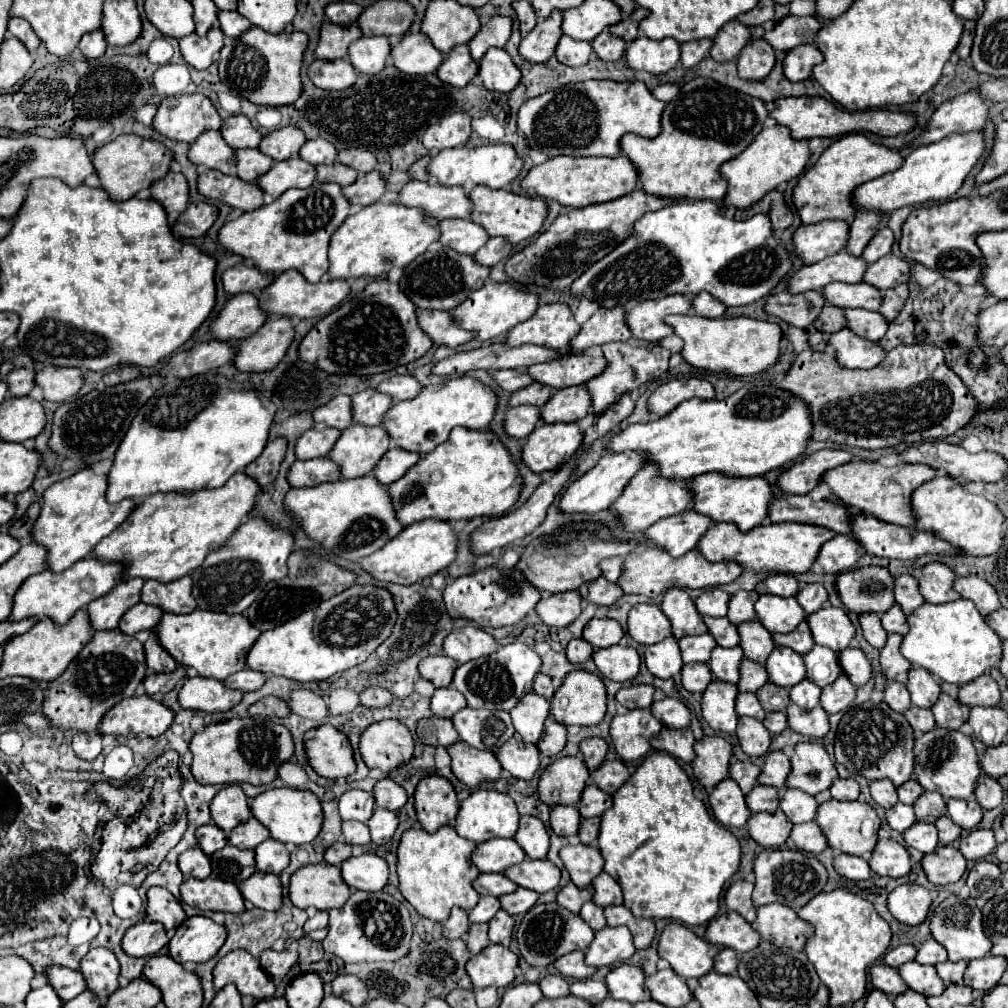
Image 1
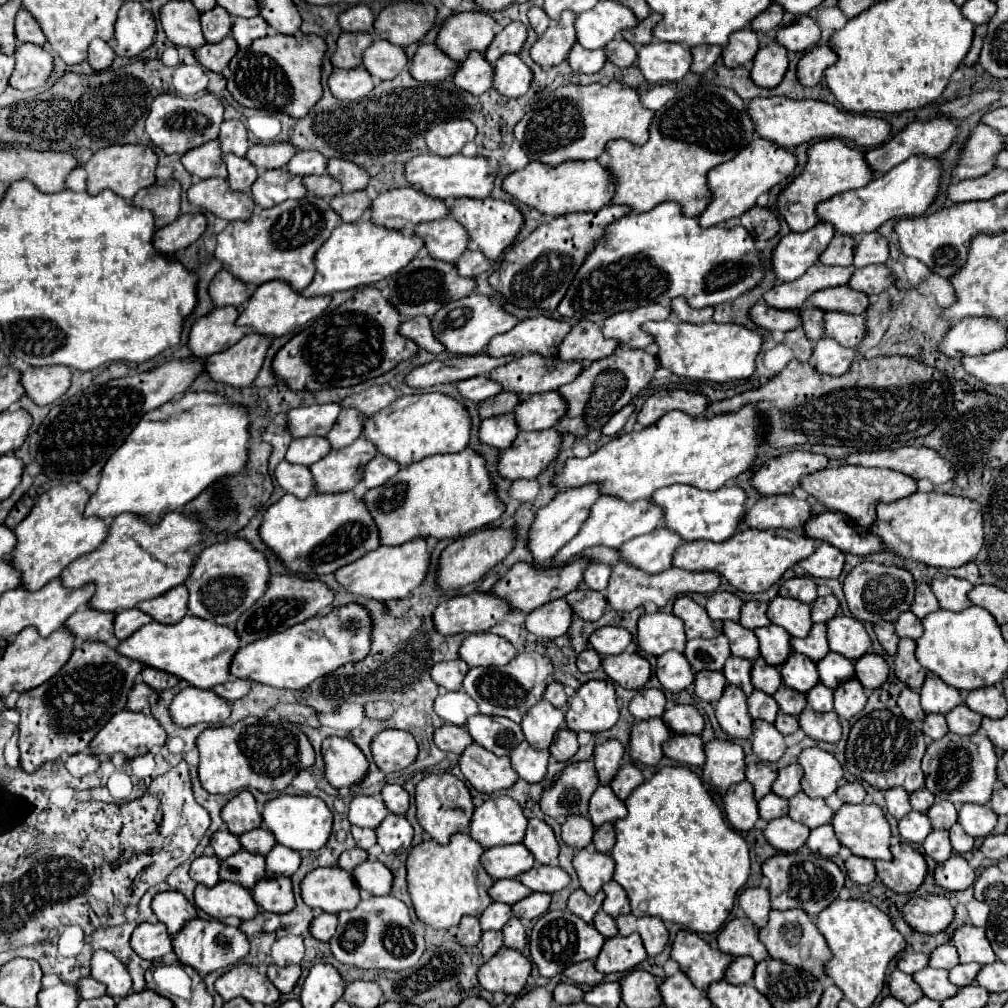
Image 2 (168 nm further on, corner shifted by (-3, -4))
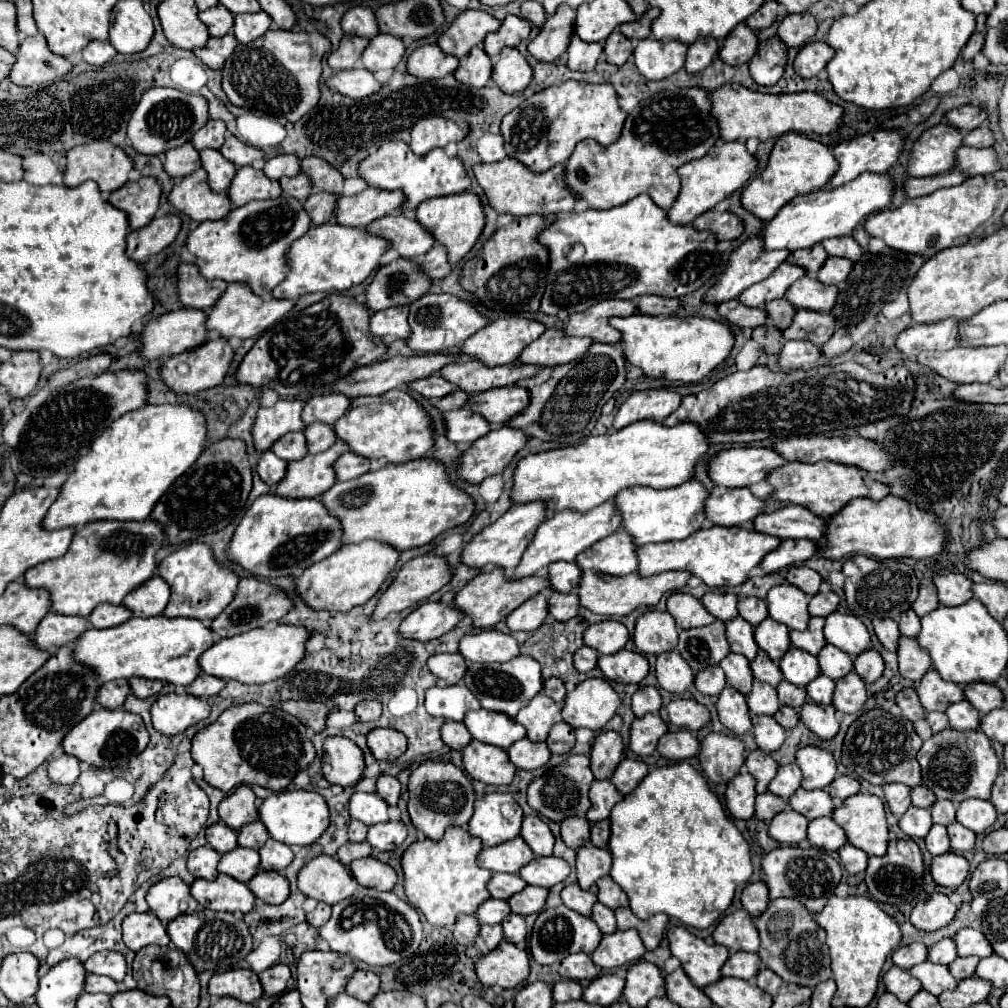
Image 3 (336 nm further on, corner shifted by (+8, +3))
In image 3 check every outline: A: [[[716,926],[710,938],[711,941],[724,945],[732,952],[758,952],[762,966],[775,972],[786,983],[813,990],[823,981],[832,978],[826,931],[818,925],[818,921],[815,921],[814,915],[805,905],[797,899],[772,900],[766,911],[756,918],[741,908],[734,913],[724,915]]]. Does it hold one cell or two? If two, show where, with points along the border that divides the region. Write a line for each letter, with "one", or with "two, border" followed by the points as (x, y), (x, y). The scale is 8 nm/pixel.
A: two, border (754, 918), (753, 923), (759, 935), (758, 951)

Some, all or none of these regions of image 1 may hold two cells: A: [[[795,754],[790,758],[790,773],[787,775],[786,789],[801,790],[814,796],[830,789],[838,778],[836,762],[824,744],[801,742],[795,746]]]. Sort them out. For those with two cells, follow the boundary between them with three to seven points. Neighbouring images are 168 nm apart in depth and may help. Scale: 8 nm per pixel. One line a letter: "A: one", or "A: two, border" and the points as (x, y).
A: one

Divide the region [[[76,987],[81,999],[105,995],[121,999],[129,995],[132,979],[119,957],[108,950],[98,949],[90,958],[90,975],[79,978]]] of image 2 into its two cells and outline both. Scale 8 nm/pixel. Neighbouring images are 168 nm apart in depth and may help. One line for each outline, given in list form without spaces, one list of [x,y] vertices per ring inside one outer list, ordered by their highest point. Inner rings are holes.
[[[108,950],[94,951],[90,958],[90,975],[104,985],[105,995],[111,998],[124,998],[131,991],[132,979],[128,969]]]
[[[91,975],[79,978],[76,987],[81,999],[94,999],[105,996],[104,985],[94,980],[94,978],[91,978]]]

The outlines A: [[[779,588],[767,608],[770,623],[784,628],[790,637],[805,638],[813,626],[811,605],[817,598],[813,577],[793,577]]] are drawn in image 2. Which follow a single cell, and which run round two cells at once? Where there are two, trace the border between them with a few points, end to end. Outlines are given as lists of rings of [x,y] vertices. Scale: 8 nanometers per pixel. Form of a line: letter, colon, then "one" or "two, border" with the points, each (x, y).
A: two, border (778, 595), (794, 597), (810, 605)

